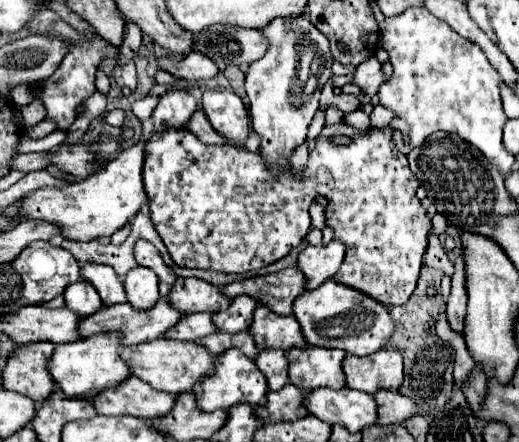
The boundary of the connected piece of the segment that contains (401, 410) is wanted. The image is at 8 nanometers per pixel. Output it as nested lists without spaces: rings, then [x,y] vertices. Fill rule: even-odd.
[[[381,390],[373,398],[377,402],[377,424],[381,426],[403,424],[417,414],[417,404],[397,390]]]

